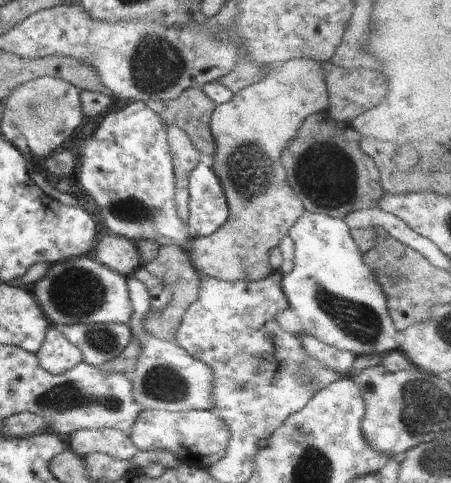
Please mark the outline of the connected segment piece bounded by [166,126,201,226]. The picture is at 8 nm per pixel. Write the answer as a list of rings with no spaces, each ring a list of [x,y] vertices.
[[[176,126],[166,128],[166,140],[172,152],[172,164],[174,164],[174,176],[176,176],[176,194],[174,194],[174,202],[176,202],[176,212],[178,218],[188,225],[188,176],[190,172],[198,166],[201,154],[198,150],[194,150],[194,144],[190,140],[190,136],[184,133]]]

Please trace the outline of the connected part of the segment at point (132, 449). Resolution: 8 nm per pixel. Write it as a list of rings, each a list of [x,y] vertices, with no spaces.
[[[114,428],[81,429],[66,440],[69,449],[82,458],[92,452],[100,452],[119,461],[129,461],[139,452],[128,435]]]

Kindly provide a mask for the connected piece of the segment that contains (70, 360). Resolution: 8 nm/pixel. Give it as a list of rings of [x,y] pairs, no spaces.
[[[50,324],[44,342],[36,352],[40,367],[51,374],[61,374],[84,360],[80,348],[66,340],[60,329]]]

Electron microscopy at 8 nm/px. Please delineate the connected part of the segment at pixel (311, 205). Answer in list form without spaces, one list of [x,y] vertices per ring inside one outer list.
[[[312,114],[304,120],[296,138],[284,148],[280,162],[288,186],[305,211],[343,219],[352,211],[377,206],[385,192],[376,163],[359,147],[361,138],[351,124],[332,122],[326,114]]]

